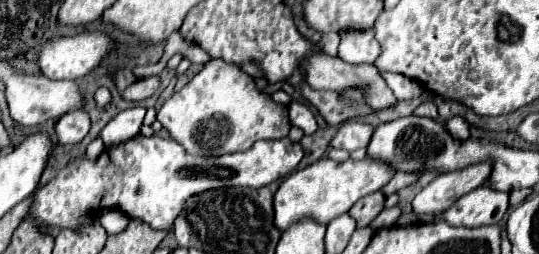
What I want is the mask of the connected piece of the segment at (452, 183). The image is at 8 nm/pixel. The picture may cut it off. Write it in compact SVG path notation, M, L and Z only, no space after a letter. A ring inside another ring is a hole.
M492 160L472 164L454 172L444 172L432 180L420 194L416 194L412 206L416 214L444 212L464 194L480 188L492 172Z

